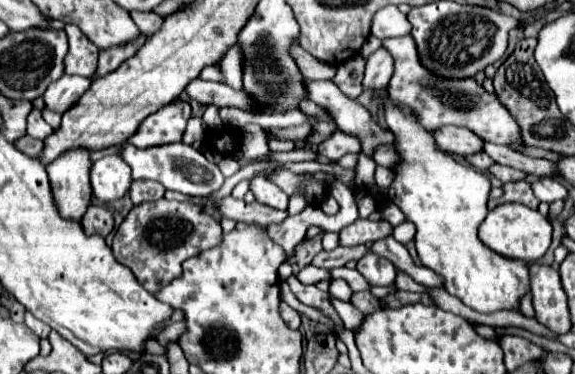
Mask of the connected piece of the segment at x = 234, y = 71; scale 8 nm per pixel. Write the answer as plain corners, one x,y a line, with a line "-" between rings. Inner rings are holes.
230,48
224,56
224,60
220,62
226,84
232,88
242,88
242,66
244,66
244,56
240,52
240,48

